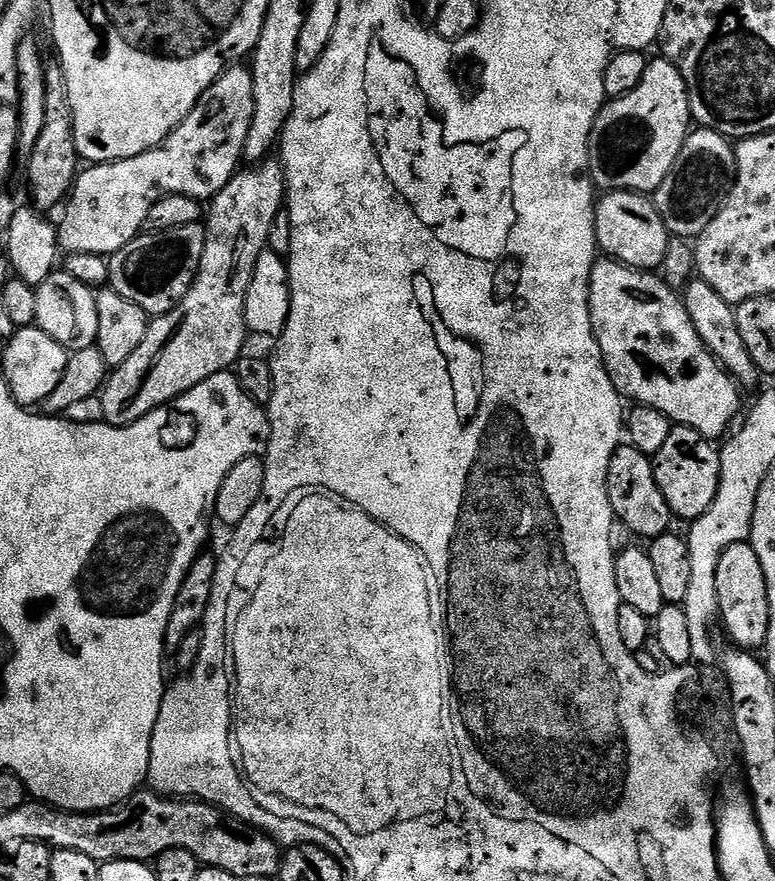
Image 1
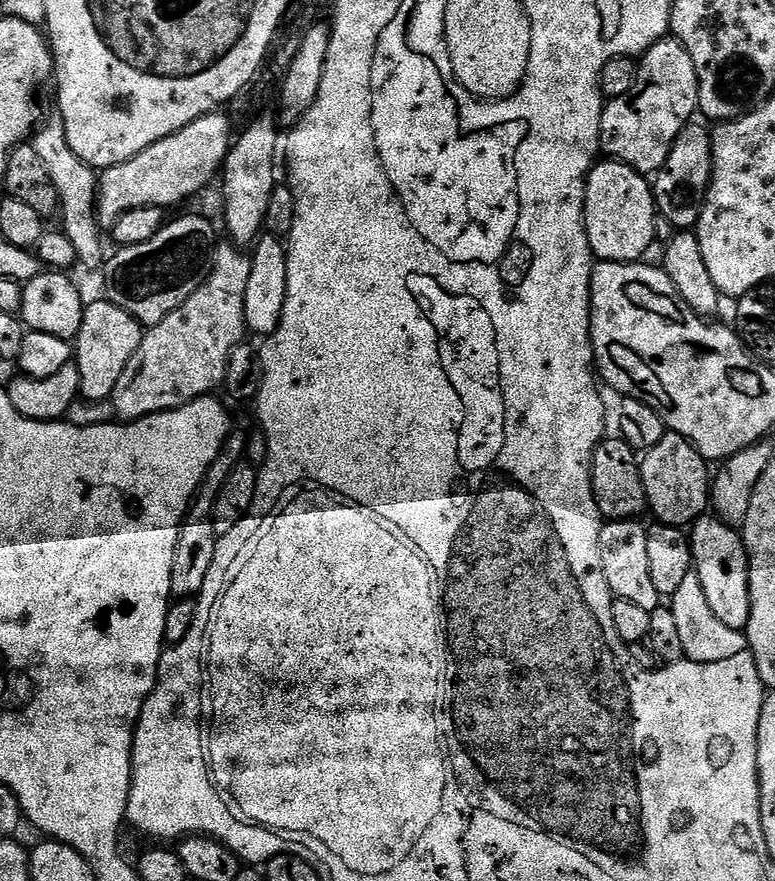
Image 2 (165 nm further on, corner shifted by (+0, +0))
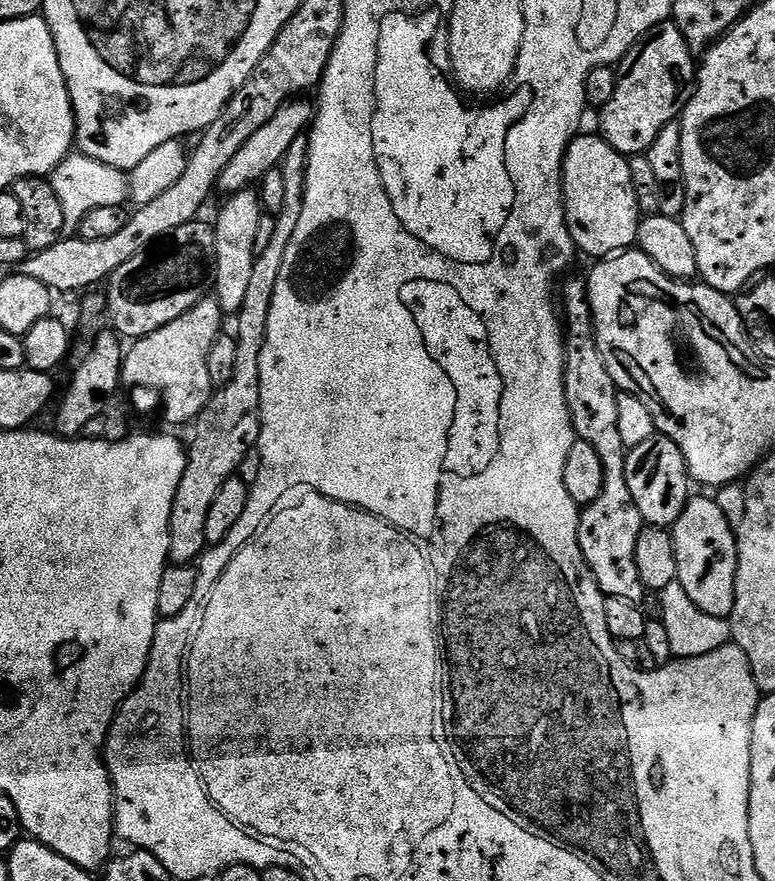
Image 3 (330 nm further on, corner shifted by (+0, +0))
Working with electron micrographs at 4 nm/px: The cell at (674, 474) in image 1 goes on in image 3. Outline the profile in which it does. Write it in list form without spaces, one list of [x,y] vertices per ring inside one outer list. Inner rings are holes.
[[[658,434],[650,438],[650,442],[642,442],[642,446],[629,451],[626,486],[630,486],[630,498],[634,498],[634,506],[638,506],[638,514],[642,514],[645,525],[671,529],[688,505],[688,484],[690,477],[686,458],[682,458],[682,450],[670,438]]]

